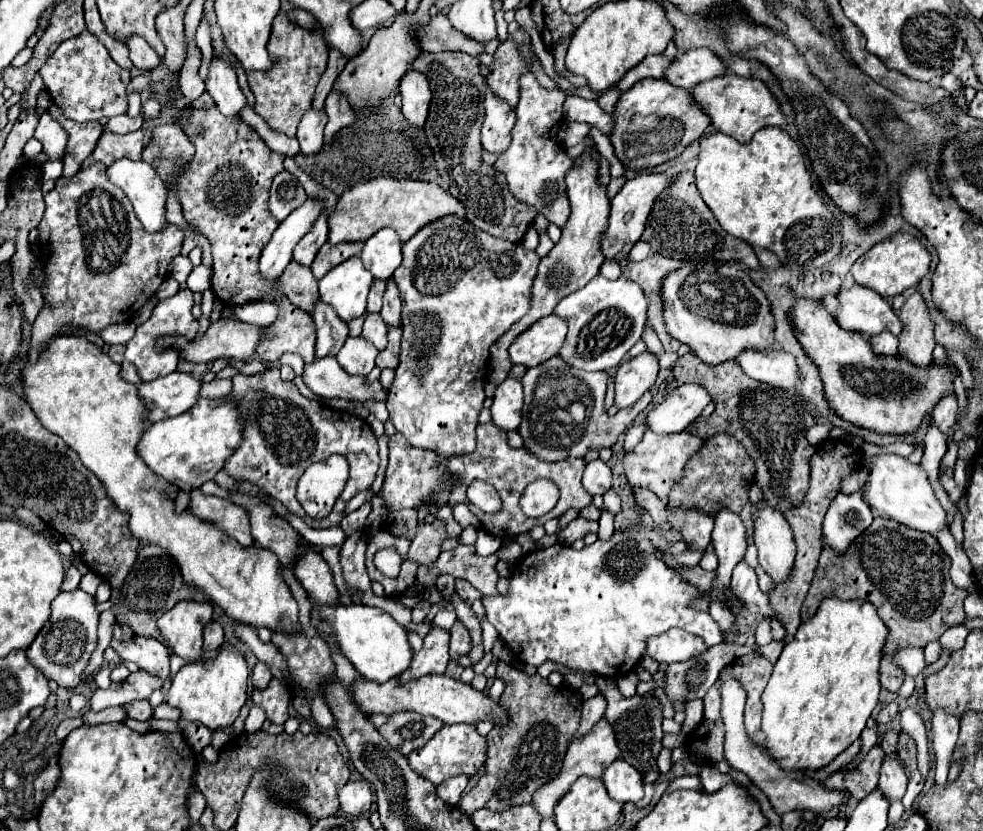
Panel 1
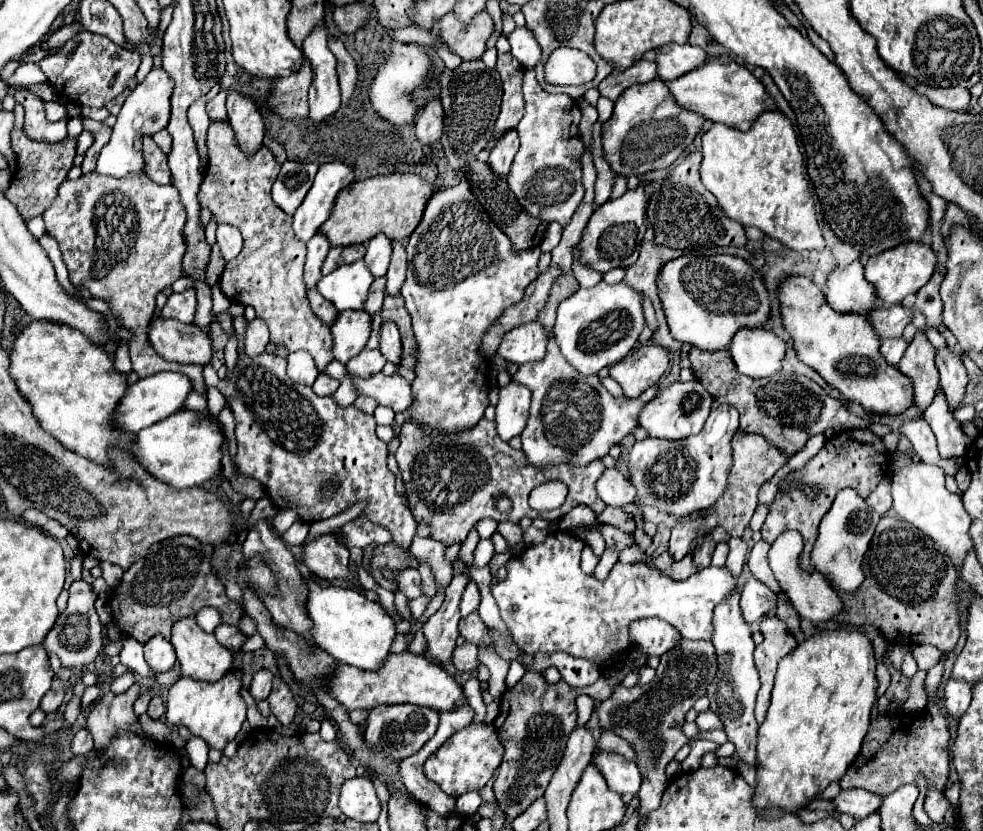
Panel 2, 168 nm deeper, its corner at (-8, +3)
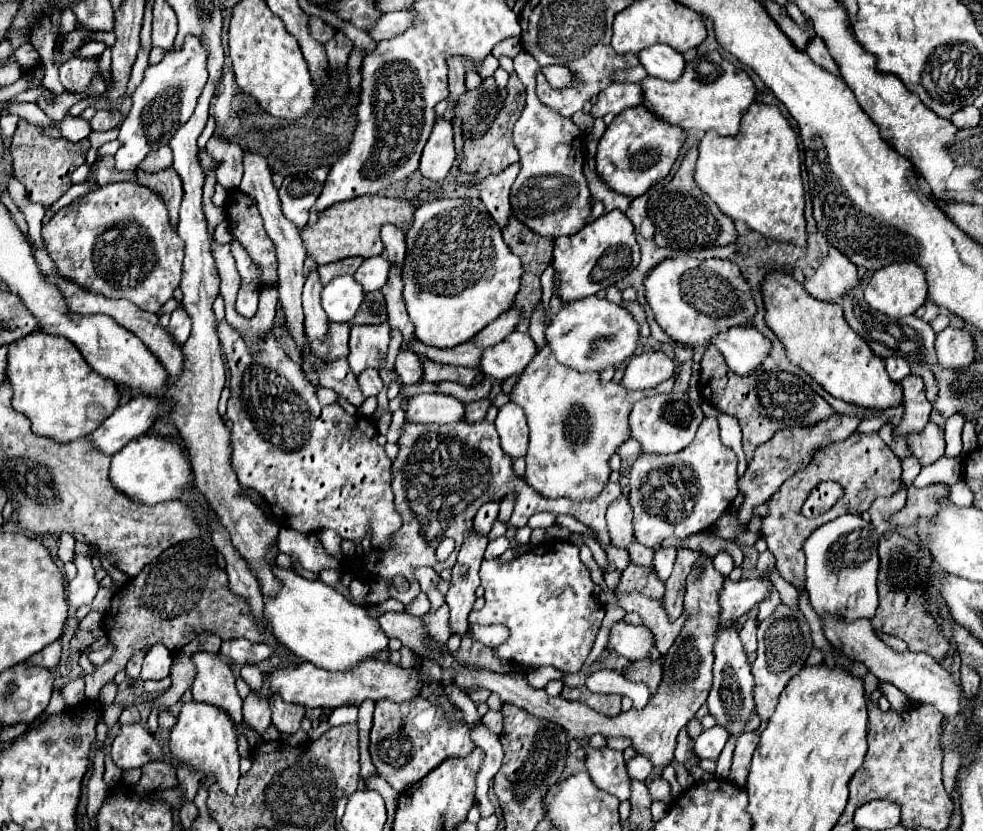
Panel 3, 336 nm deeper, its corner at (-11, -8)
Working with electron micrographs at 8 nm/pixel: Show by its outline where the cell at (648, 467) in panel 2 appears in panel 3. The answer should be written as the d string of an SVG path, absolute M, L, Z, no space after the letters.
M705 417L697 437L689 447L673 455L641 455L633 469L631 469L631 491L629 491L629 505L633 509L633 529L635 539L645 545L653 547L657 541L665 537L679 537L685 539L689 535L701 533L711 529L715 521L727 511L727 507L737 497L737 455L731 447L725 447L719 439L719 423L715 417Z

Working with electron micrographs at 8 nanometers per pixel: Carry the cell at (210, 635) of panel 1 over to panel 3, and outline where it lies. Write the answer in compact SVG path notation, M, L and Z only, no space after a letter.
M233 639L221 645L221 653L229 655L239 665L245 665L245 663L257 663L271 657L275 653L275 647L267 643L249 643L247 639Z

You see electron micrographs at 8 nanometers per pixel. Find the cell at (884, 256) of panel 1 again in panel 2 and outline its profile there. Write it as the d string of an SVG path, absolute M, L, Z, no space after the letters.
M906 242L906 244L898 244L886 252L874 254L868 258L866 266L864 266L864 278L874 284L878 298L884 304L898 304L902 302L908 294L916 294L934 274L934 266L936 266L936 254L930 246L922 244L922 242Z

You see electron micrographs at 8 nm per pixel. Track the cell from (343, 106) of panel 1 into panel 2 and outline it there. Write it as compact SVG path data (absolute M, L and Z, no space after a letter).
M330 40L328 46L338 60L338 80L340 80L340 90L342 90L342 106L346 108L346 100L352 98L352 92L356 86L356 74L358 74L356 64L340 40Z

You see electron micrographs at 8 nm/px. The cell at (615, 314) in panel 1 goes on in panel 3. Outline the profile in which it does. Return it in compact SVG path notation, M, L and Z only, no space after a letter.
M593 295L581 301L569 301L547 325L545 337L559 363L577 371L601 373L607 365L617 367L633 355L639 339L639 325L621 305Z

